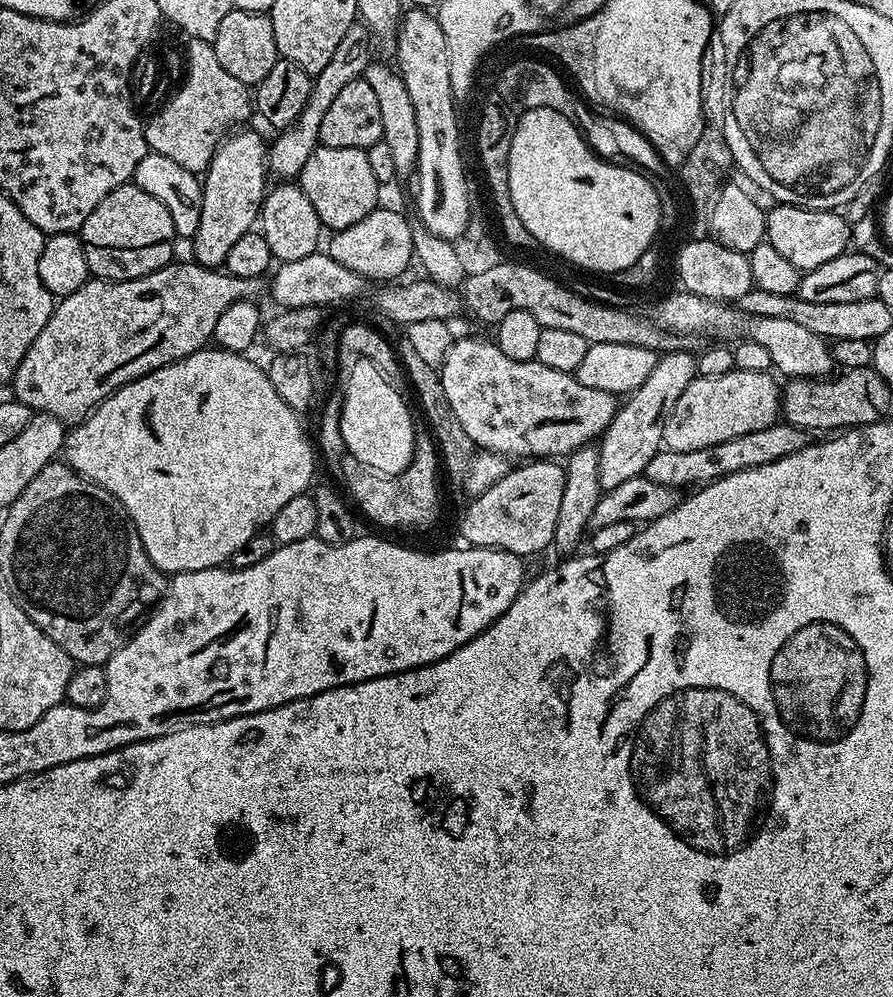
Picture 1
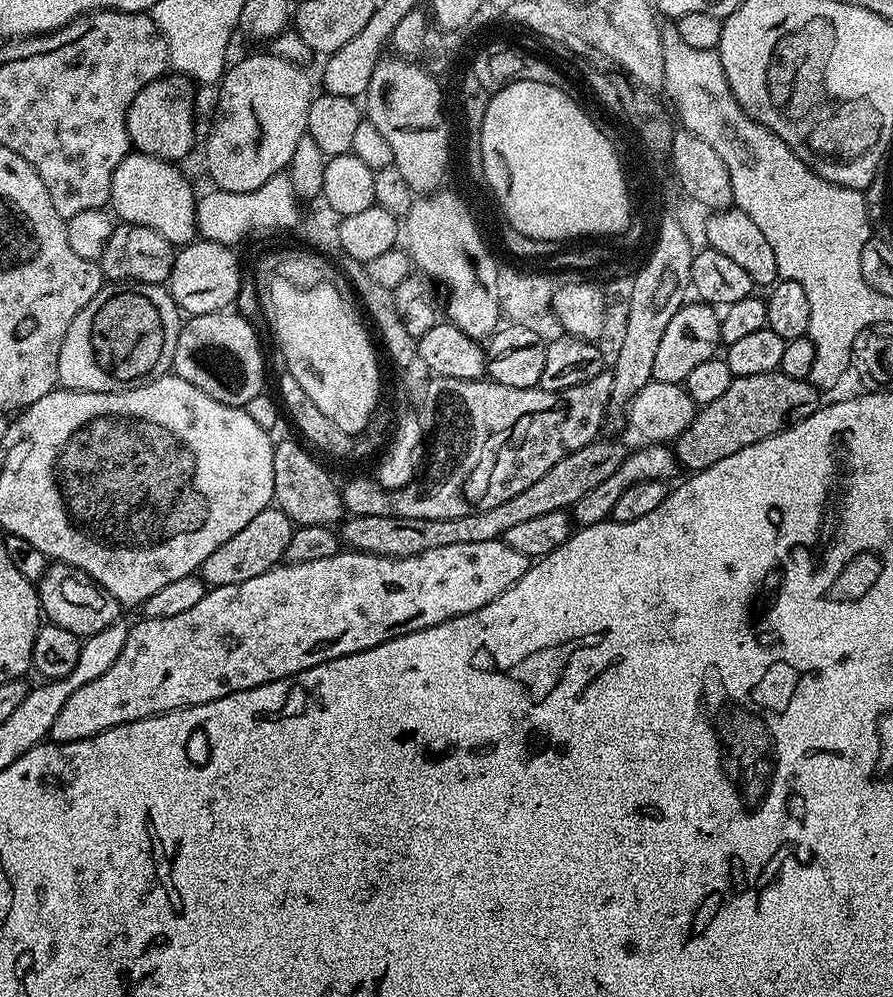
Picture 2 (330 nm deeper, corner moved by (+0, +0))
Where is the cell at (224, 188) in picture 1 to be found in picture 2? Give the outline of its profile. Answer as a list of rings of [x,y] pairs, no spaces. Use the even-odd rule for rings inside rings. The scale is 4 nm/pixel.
[[[271,54],[248,56],[229,67],[218,85],[220,97],[216,100],[216,121],[208,132],[204,156],[208,159],[208,176],[222,192],[249,192],[258,190],[270,178],[281,175],[289,167],[298,140],[308,131],[308,115],[314,99],[312,80],[298,64],[286,62]]]

